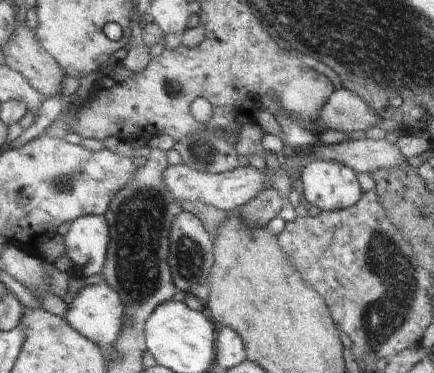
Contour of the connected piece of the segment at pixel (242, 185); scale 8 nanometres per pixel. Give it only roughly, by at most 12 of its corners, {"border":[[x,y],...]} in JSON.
{"border":[[171,164],[162,173],[174,201],[230,212],[271,187],[248,165],[222,174]]}

